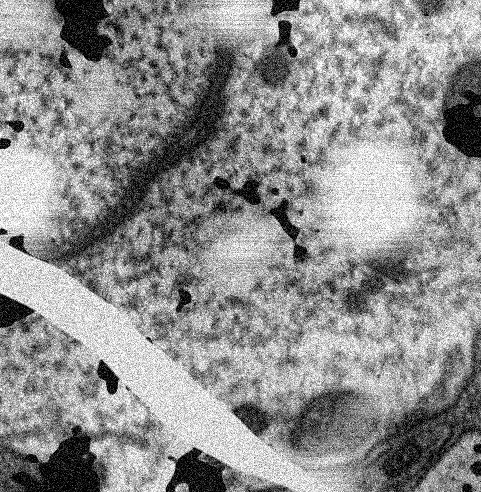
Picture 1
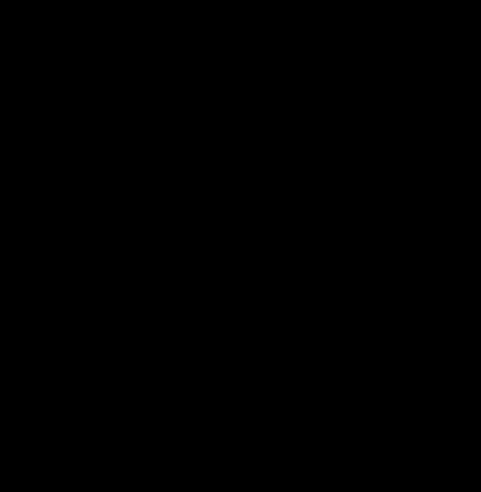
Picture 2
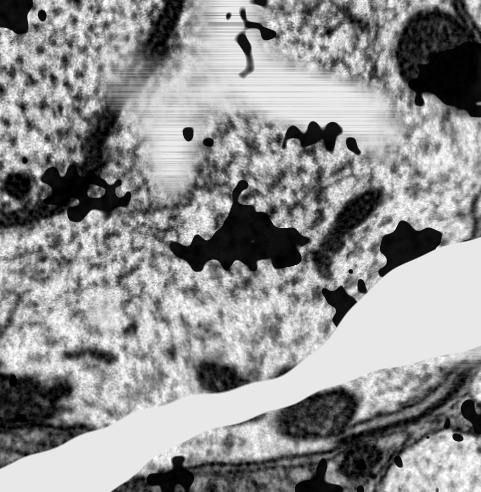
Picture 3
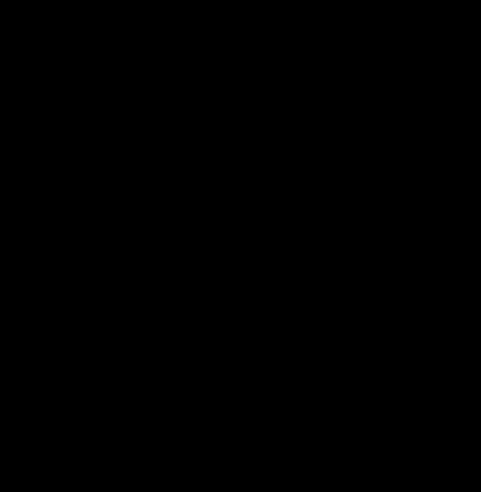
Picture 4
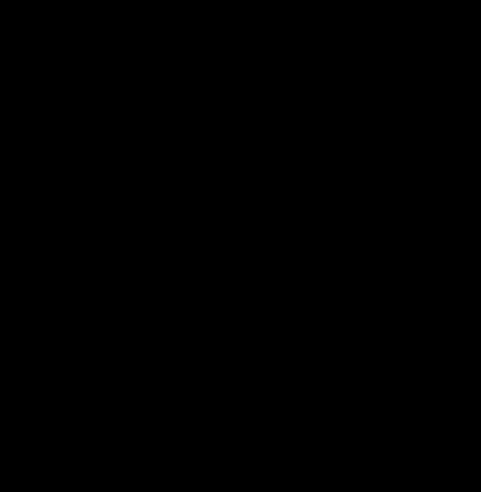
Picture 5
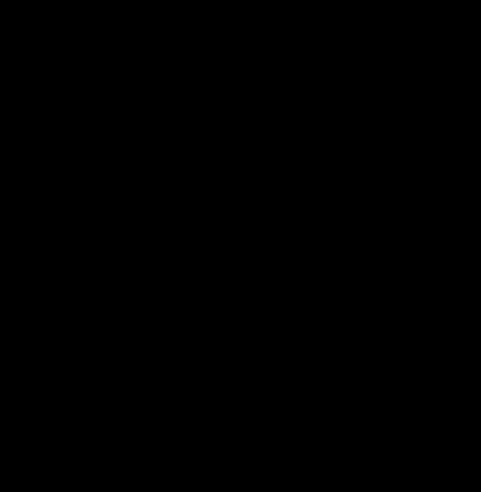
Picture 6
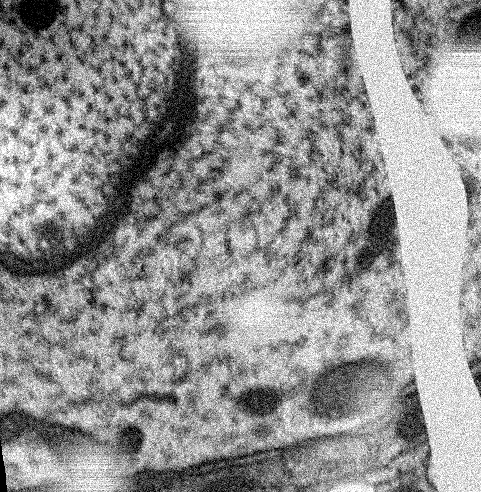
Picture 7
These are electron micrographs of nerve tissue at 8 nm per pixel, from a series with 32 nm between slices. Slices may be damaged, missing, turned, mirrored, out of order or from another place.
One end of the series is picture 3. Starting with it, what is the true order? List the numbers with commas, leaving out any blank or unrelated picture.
3, 7, 1

